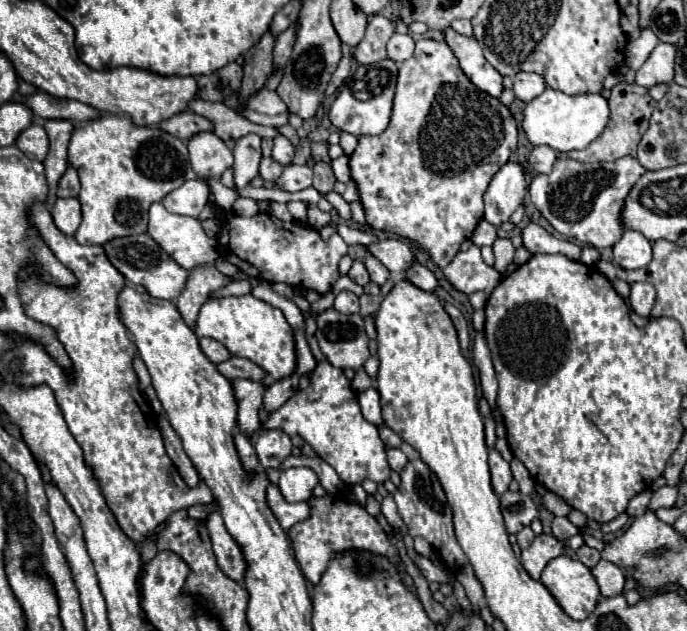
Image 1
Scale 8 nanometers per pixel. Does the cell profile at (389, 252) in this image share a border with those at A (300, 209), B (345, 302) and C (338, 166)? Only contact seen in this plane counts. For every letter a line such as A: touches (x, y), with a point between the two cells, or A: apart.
A: apart
B: apart
C: apart

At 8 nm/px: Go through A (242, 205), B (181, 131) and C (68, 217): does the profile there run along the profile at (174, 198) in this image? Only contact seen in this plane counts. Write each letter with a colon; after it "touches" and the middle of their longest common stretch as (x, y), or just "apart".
A: apart
B: apart
C: apart

